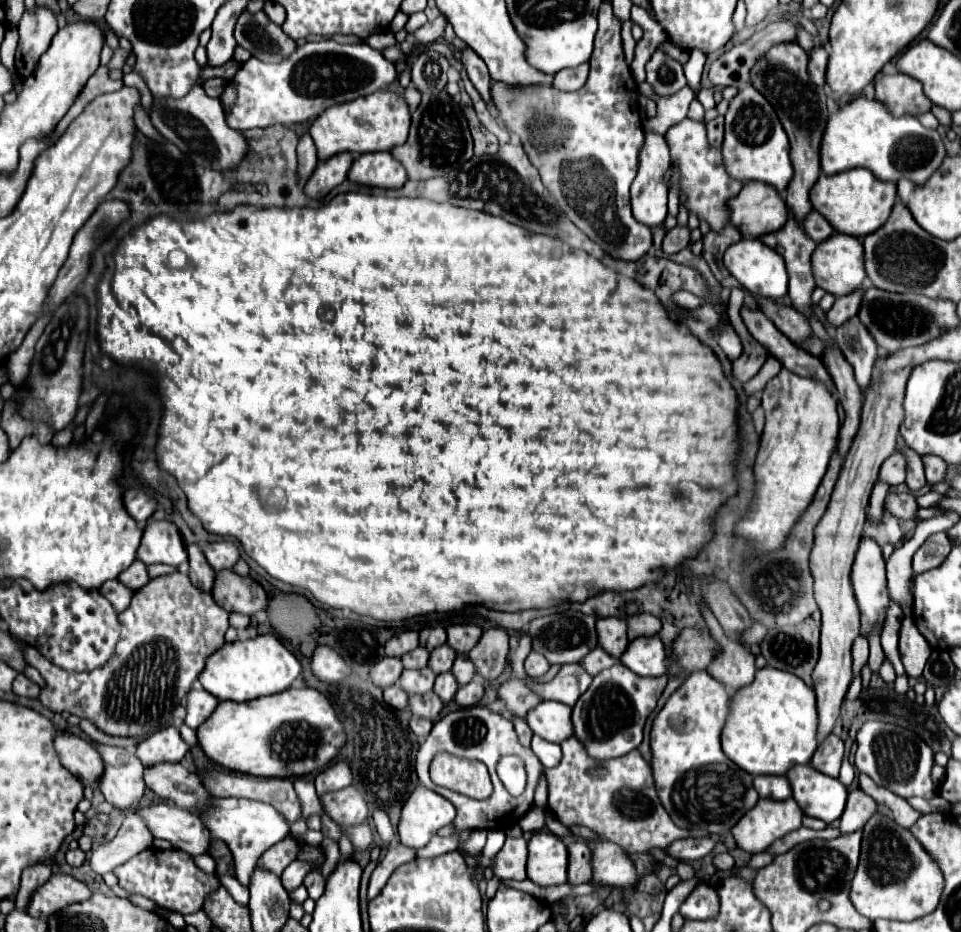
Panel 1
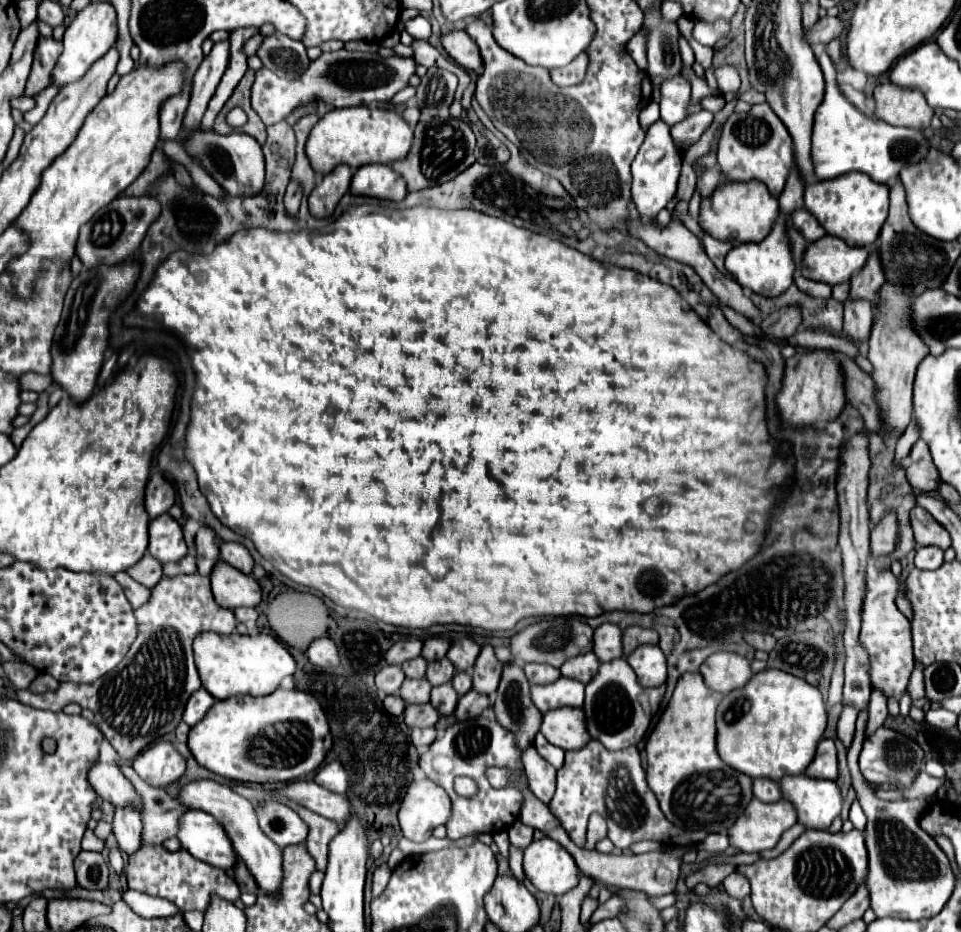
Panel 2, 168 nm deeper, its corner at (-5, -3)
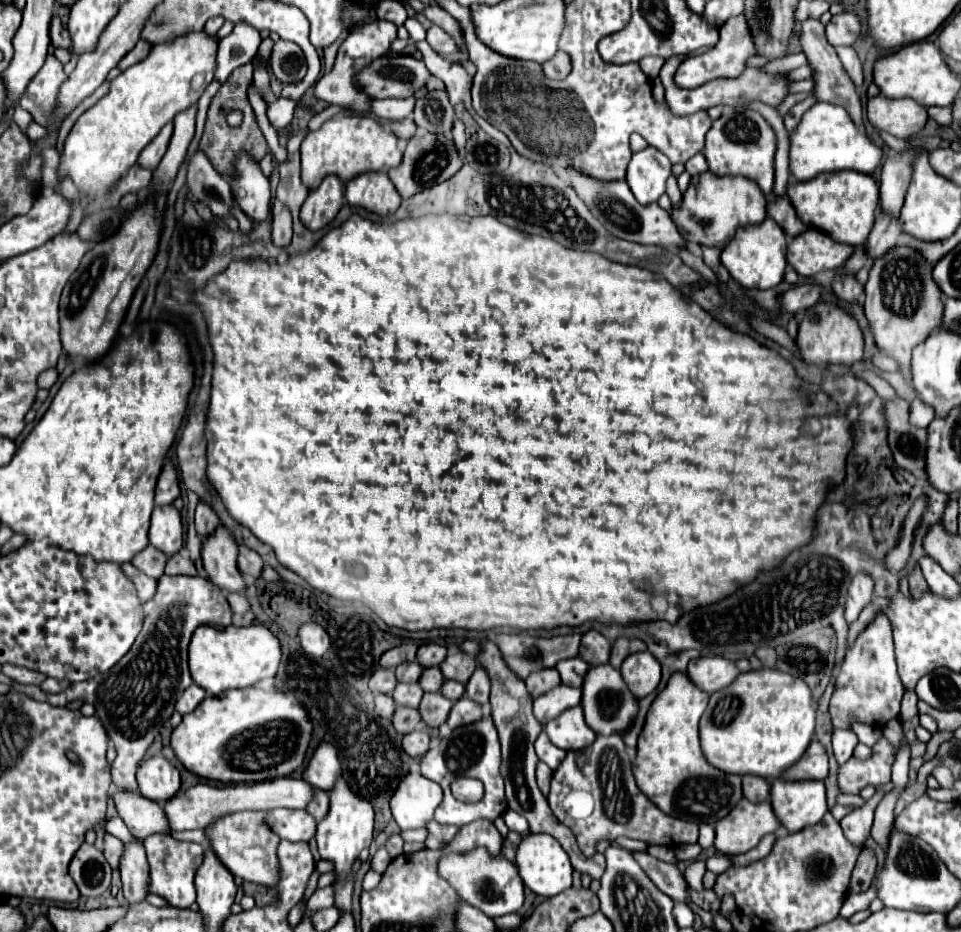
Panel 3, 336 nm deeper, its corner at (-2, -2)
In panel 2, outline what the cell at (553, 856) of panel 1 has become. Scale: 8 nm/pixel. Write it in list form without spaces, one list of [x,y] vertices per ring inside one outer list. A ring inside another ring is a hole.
[[[541,837],[525,849],[523,869],[527,879],[543,893],[565,895],[579,883],[579,867],[575,859],[553,839]]]

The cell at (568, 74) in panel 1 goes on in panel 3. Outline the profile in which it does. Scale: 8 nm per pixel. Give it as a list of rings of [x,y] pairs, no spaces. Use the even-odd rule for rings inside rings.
[[[556,52],[548,62],[542,64],[542,70],[552,80],[564,80],[570,74],[570,58],[566,52]]]

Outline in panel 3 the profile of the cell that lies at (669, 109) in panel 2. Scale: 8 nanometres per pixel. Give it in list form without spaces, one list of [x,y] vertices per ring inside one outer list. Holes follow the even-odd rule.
[[[744,14],[728,18],[722,26],[720,26],[720,40],[714,48],[710,48],[704,54],[698,56],[688,56],[676,70],[674,74],[674,82],[680,88],[698,88],[700,84],[706,84],[708,80],[712,80],[712,76],[718,78],[736,78],[746,70],[746,62],[758,56],[756,54],[756,46],[752,42],[752,32],[748,30],[748,20],[744,18]]]

